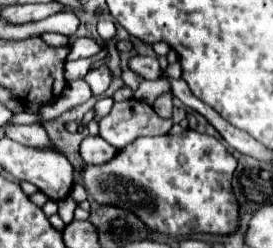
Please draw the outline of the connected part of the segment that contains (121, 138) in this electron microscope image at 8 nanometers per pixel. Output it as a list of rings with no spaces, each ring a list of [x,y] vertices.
[[[128,99],[114,103],[112,111],[100,121],[100,137],[122,149],[142,135],[162,135],[172,127],[172,119],[162,119],[152,105]]]

